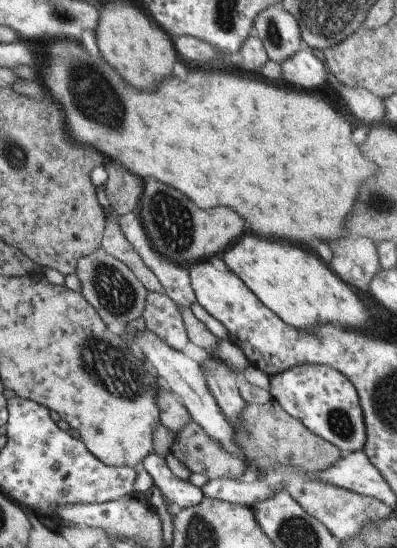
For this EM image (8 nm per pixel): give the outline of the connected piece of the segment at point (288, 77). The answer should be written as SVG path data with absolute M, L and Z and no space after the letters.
M300 48L293 52L287 60L279 64L283 80L301 90L317 92L327 81L327 70L323 62L309 49Z

